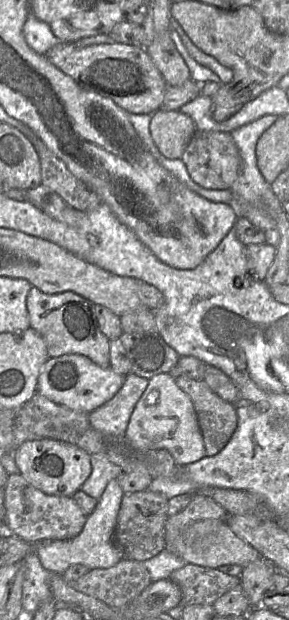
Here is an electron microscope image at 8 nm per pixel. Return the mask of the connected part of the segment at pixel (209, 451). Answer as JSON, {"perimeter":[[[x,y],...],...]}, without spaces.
{"perimeter":[[[176,366],[168,374],[192,400],[206,456],[217,454],[226,446],[237,428],[235,405],[214,393],[205,381],[187,377]]]}

